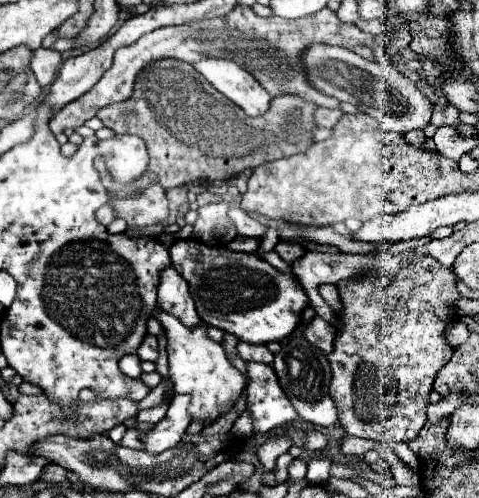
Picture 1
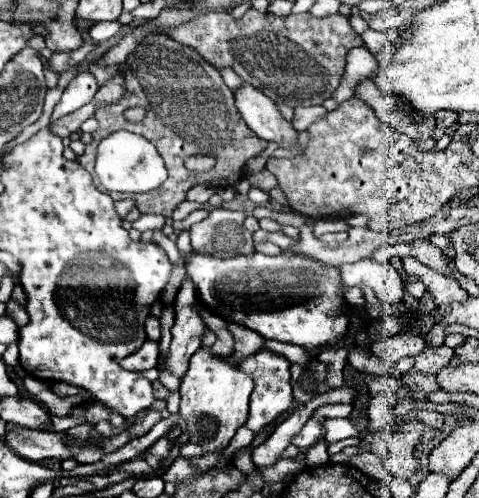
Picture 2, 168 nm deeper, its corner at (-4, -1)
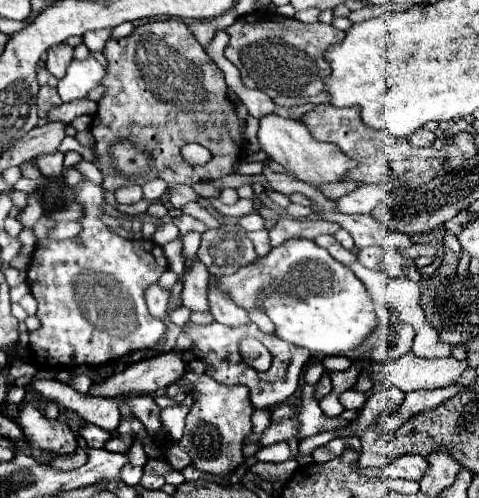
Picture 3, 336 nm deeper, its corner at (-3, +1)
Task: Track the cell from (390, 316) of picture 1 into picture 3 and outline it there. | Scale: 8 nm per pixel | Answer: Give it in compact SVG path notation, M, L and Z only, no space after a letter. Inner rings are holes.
M401 456L395 458L385 474L389 478L403 478L403 480L421 480L427 470L427 460L423 456Z

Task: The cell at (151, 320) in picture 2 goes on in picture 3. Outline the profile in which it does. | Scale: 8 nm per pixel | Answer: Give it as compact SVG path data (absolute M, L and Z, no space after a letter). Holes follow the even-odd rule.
M153 284L153 286L147 290L145 298L147 298L147 306L149 306L149 312L151 312L151 316L153 316L153 318L159 318L159 320L163 320L163 318L165 318L165 314L167 314L169 292L167 292L167 290L163 290L161 286Z

